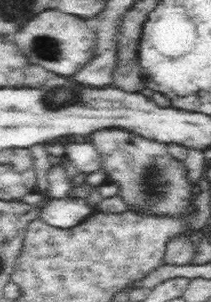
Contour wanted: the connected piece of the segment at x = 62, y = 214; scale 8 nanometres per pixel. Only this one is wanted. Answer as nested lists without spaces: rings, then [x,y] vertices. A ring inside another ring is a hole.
[[[45,199],[39,209],[41,220],[47,225],[59,229],[70,229],[81,225],[88,217],[95,215],[94,211],[81,202],[67,199]]]

